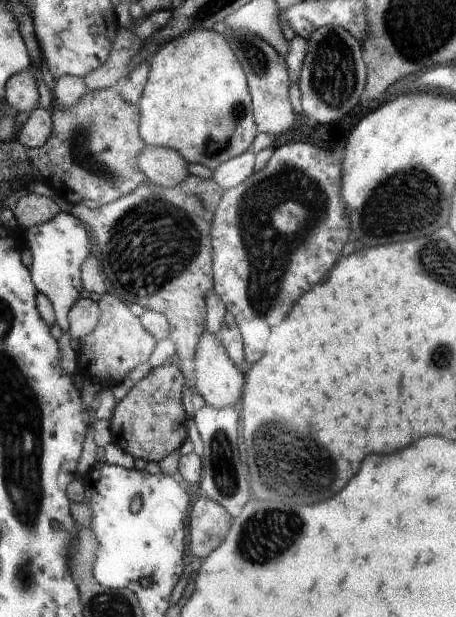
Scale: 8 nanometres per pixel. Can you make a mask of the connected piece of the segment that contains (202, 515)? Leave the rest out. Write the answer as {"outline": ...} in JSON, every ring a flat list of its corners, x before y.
{"outline":[[196,493,195,498,195,505,191,509,191,548,189,554,205,560,217,547,221,547,230,535,234,518,225,507,204,494]]}

